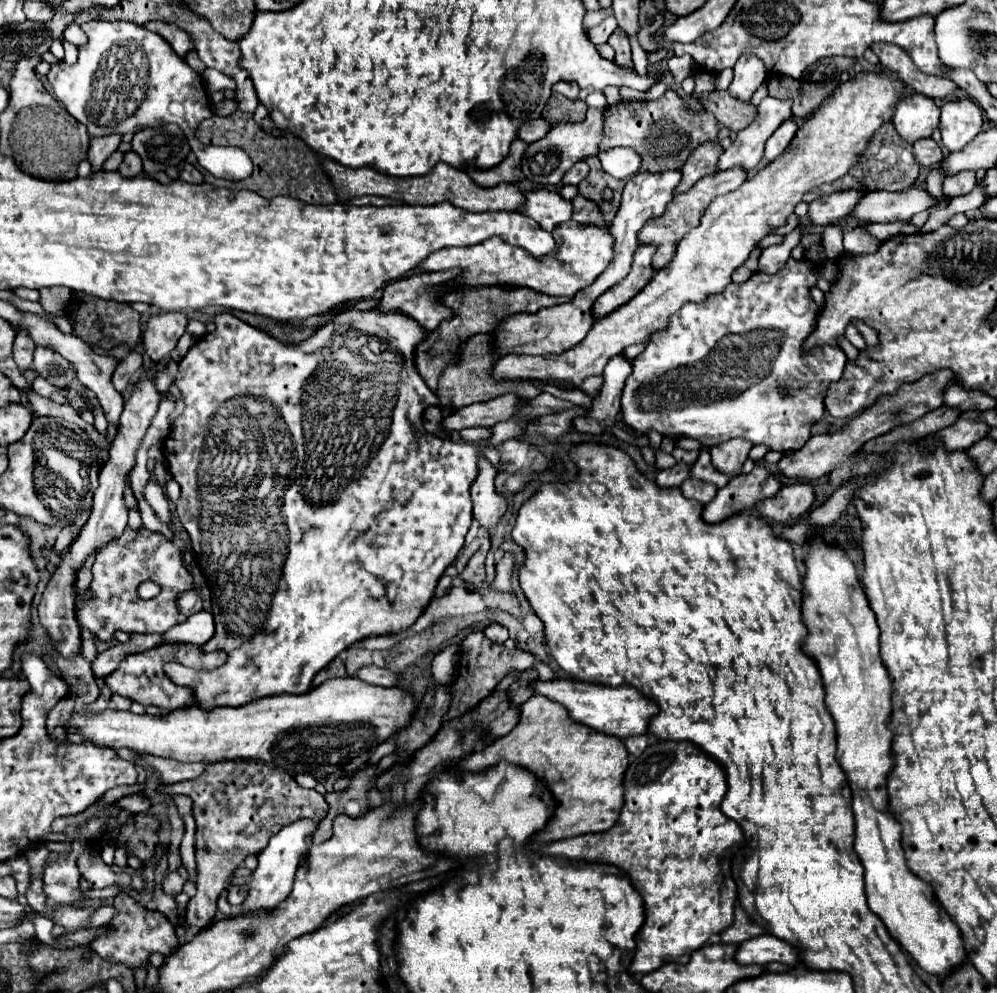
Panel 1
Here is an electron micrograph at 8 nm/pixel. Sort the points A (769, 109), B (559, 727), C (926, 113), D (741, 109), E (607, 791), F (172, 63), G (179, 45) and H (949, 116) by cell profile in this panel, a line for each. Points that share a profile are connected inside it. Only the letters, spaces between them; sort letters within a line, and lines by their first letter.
A
B E
C
D
F
G
H

